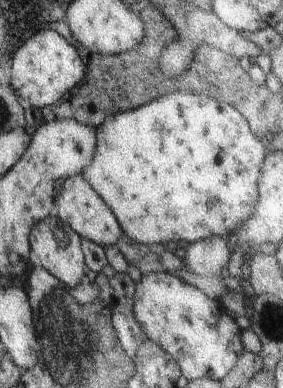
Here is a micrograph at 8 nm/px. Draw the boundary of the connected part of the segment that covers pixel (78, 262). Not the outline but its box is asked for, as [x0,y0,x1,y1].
[29,213,86,288]

